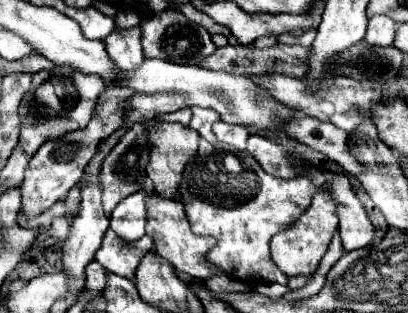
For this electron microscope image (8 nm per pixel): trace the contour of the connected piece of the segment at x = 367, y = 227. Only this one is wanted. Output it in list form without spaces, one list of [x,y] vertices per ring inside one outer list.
[[[319,168],[299,170],[301,174],[307,174],[317,186],[329,182],[333,186],[333,200],[337,204],[337,216],[339,216],[339,232],[343,240],[345,250],[357,250],[367,244],[371,244],[377,228],[371,224],[365,208],[361,206],[359,198],[355,196],[353,186],[349,184],[349,178],[343,174],[325,172]]]

